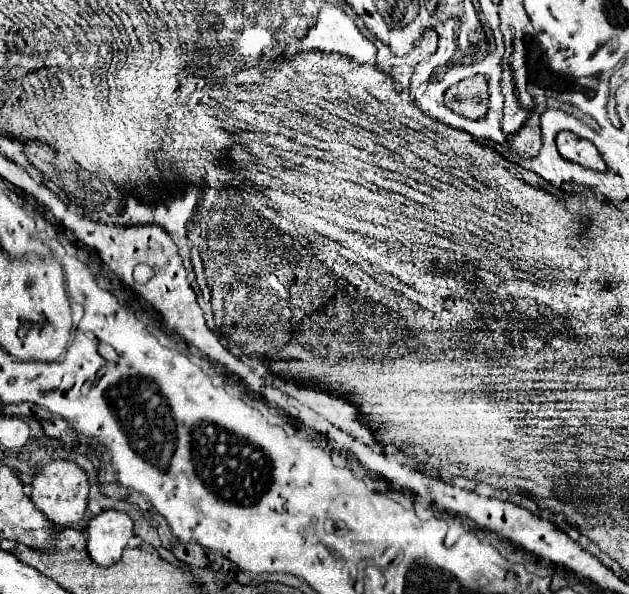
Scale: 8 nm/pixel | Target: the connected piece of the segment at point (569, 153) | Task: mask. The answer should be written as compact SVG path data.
M560 132L556 136L556 146L562 158L576 162L584 168L592 168L598 172L606 172L606 164L602 160L602 156L598 154L596 146L584 138L578 138L572 132Z

